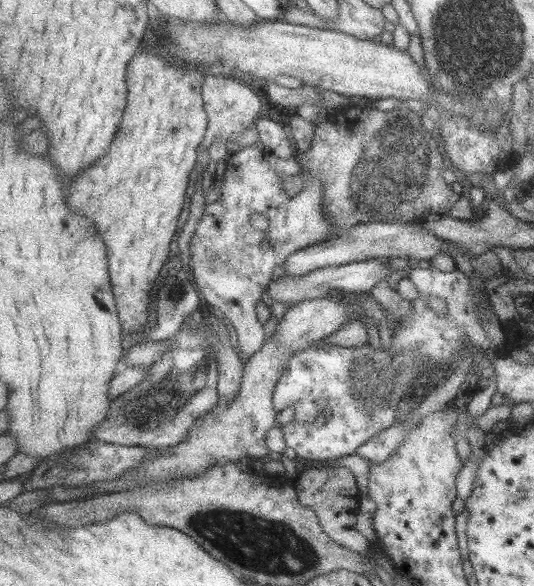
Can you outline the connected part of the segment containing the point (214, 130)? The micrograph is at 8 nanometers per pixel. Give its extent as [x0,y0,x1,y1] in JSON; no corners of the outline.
[202,75,261,148]

